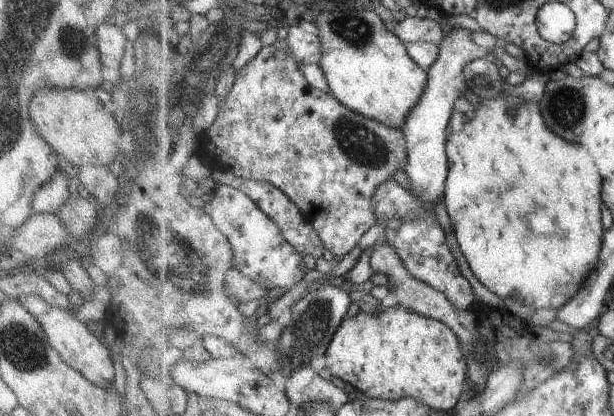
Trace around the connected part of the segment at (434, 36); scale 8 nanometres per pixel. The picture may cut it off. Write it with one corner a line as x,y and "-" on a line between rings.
417,17
406,18
400,23
396,23
395,34
406,43
430,42
440,47
444,39
442,24
429,19

